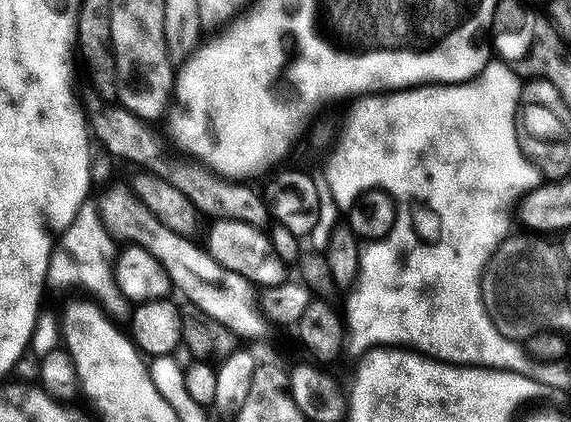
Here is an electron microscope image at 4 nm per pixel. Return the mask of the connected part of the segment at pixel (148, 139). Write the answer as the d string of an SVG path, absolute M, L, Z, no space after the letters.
M122 108L99 110L91 114L89 126L94 137L115 158L124 158L127 162L136 162L148 174L156 174L161 180L173 184L173 188L185 192L195 205L196 211L207 220L241 220L241 224L253 224L253 228L263 230L268 225L267 200L262 193L254 190L254 185L242 184L237 180L226 180L212 173L206 167L191 162L170 162L163 151L163 144L151 131L152 127L133 112Z

